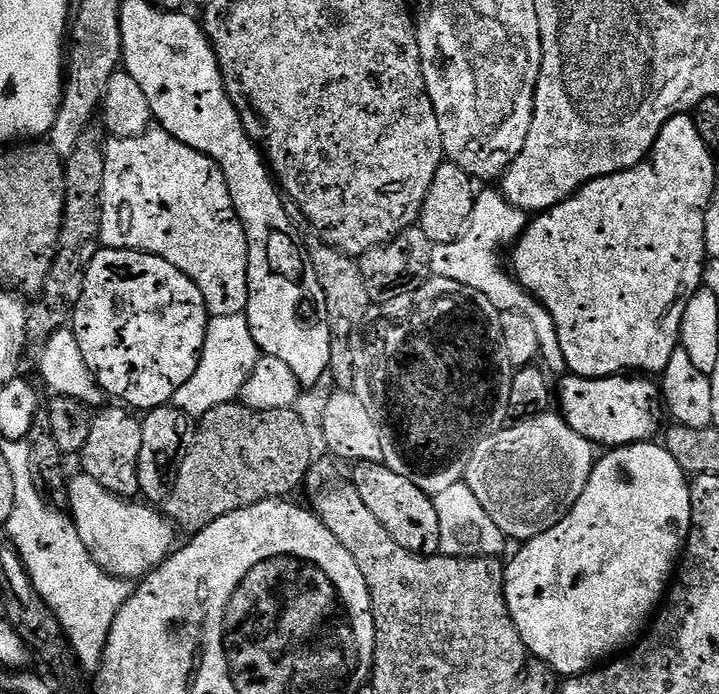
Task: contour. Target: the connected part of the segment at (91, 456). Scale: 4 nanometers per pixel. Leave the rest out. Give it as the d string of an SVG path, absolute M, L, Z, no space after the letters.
M101 407L101 412L92 416L90 438L86 438L86 446L78 460L84 467L81 468L83 475L94 478L94 482L106 486L106 490L117 496L136 498L140 496L138 454L142 454L142 423L132 417L135 415L127 407L116 407L120 408Z

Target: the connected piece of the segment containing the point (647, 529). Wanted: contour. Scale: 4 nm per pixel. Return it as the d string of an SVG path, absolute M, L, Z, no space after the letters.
M663 443L627 444L625 448L614 448L603 454L605 456L601 460L599 457L595 461L578 502L566 514L566 518L562 518L562 522L558 522L558 526L554 526L550 530L538 534L533 540L527 541L521 547L524 549L512 561L507 561L504 569L506 606L525 649L535 659L547 664L553 672L564 678L582 676L585 672L595 669L601 662L623 653L645 631L646 625L653 619L654 613L661 607L662 601L665 599L666 585L673 579L674 573L677 571L684 545L688 542L688 531L692 528L689 477L682 470L682 466L678 466L678 462L674 462L674 458Z

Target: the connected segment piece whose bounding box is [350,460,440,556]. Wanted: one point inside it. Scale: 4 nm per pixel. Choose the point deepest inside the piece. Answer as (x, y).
(410, 516)

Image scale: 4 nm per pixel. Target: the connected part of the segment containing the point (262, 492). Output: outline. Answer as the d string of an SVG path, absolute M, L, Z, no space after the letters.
M233 402L219 405L216 409L212 409L209 413L202 416L195 427L193 442L191 446L189 446L186 458L178 470L176 481L172 484L172 492L162 505L163 515L167 516L181 533L188 532L187 534L195 534L201 532L206 526L210 526L210 522L214 522L234 510L242 510L246 506L254 506L263 500L287 497L289 495L287 492L294 491L299 484L303 485L305 481L307 481L308 472L314 463L314 455L312 456L312 440L308 437L308 428L304 425L304 420L298 413L299 411L291 408L274 410L273 412L255 412L254 410L244 407L244 405L239 402Z

